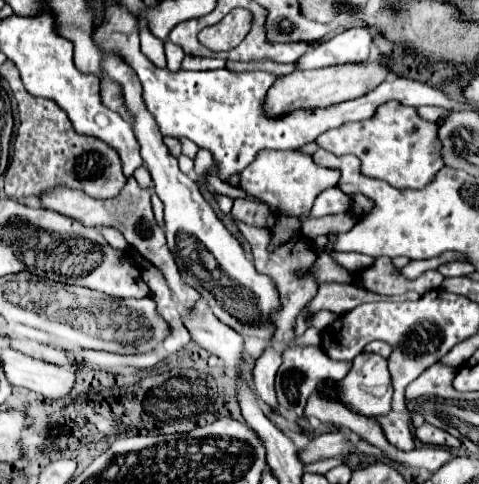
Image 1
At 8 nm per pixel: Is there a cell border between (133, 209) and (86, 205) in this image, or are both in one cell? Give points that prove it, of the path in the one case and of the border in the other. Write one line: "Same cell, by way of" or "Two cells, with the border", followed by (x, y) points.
Same cell, by way of (119, 212)

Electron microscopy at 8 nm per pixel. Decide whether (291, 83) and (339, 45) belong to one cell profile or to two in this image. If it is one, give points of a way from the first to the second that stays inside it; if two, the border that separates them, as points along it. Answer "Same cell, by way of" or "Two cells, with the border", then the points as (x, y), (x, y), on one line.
Two cells, with the border (295, 70), (313, 70), (320, 68), (329, 68), (330, 66), (348, 65), (351, 63), (359, 64), (367, 62), (369, 59)

